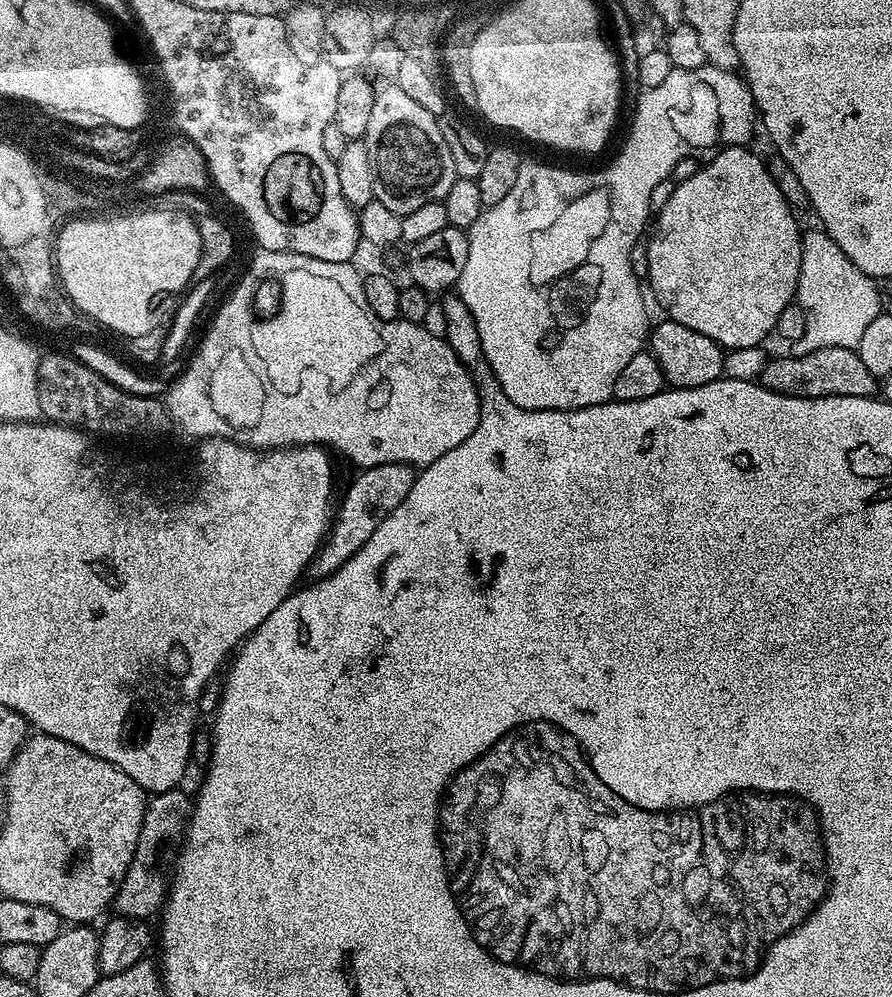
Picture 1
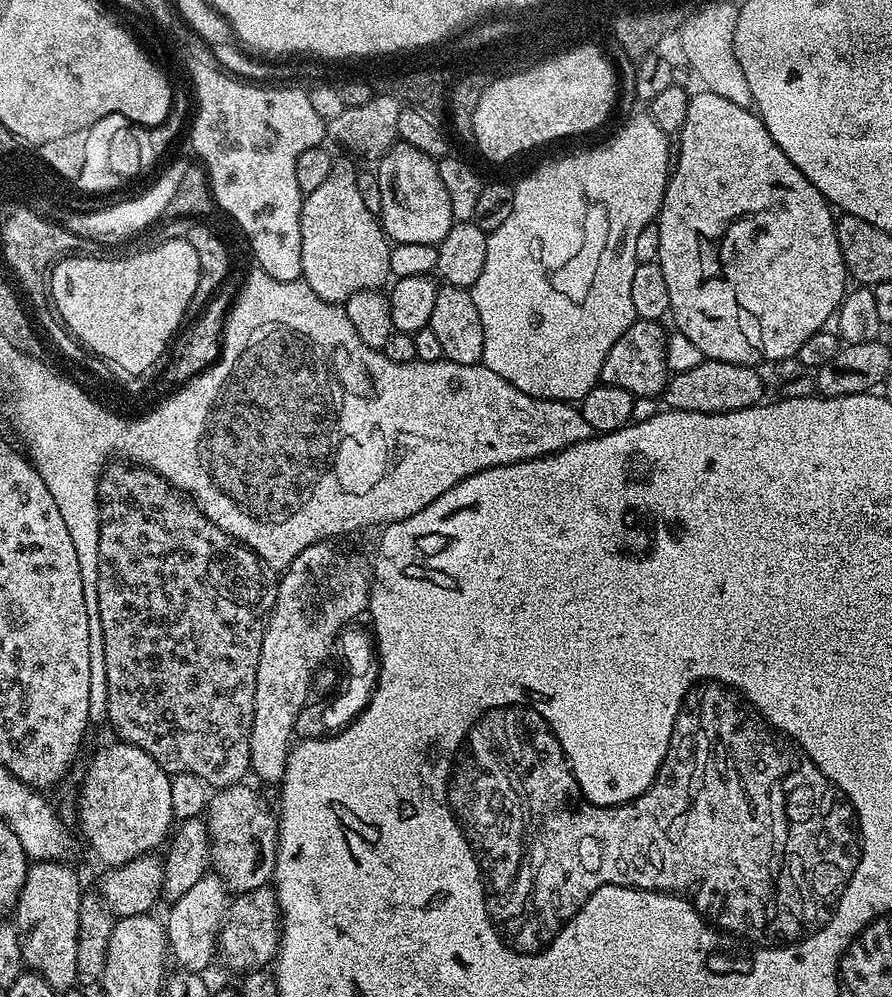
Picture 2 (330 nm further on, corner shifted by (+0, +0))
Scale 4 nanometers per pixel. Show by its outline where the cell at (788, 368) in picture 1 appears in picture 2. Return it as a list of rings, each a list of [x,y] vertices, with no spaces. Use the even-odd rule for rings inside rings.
[[[705,358],[695,368],[675,373],[664,388],[662,400],[678,412],[737,412],[754,408],[765,399],[764,380],[756,372],[759,371],[750,364]]]

